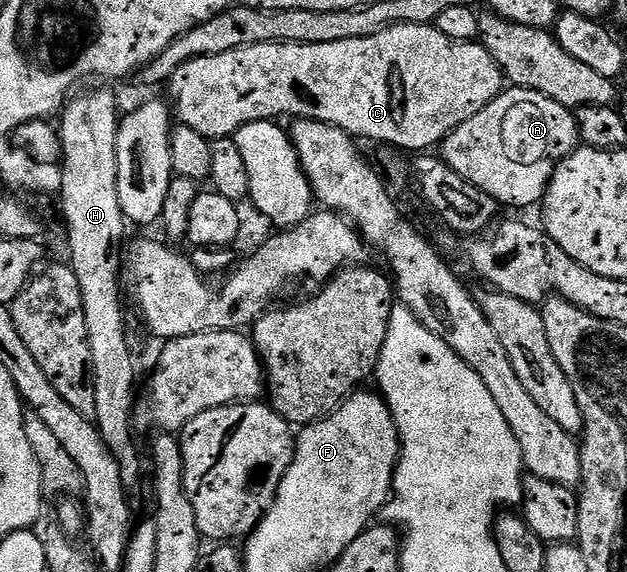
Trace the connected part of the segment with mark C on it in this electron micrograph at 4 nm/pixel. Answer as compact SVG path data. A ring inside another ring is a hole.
M392 25L389 29L380 31L376 35L368 35L364 39L340 39L340 43L316 43L315 45L287 45L285 43L275 43L272 45L249 45L248 47L240 47L236 51L224 51L220 55L208 55L207 57L197 57L192 59L186 65L181 65L168 82L168 90L170 89L169 100L172 102L172 113L179 118L181 124L187 125L192 131L200 131L200 135L211 139L219 137L233 138L240 127L244 127L253 121L274 121L282 119L287 113L290 119L301 119L303 121L319 121L320 123L328 123L346 130L351 137L366 141L383 141L384 144L390 145L395 150L402 149L418 149L414 151L430 151L439 143L446 140L446 136L456 127L460 127L460 123L464 123L468 119L472 119L480 111L484 111L484 107L488 107L488 103L492 103L492 99L496 99L498 94L503 92L504 78L500 67L496 63L496 59L492 59L492 55L488 55L488 51L480 43L472 41L457 41L456 39L448 39L448 35L444 35L434 25Z

